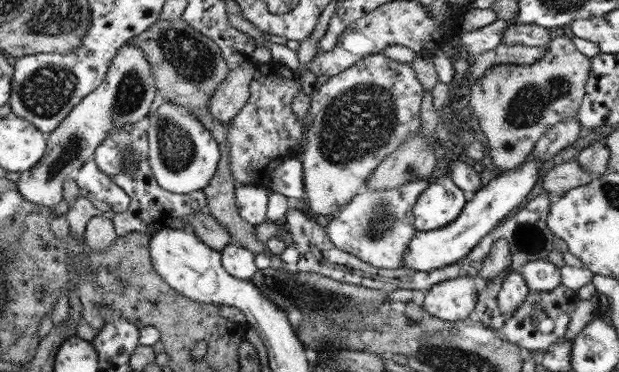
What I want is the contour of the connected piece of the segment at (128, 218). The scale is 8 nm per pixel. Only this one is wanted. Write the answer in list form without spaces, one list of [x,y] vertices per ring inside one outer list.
[[[124,124],[121,131],[112,133],[94,154],[93,161],[99,170],[105,172],[130,196],[130,206],[123,213],[111,216],[116,235],[127,235],[133,231],[154,235],[161,228],[167,227],[173,219],[183,219],[199,210],[207,210],[206,195],[202,190],[191,194],[174,194],[160,188],[148,157],[148,138],[133,124]]]

